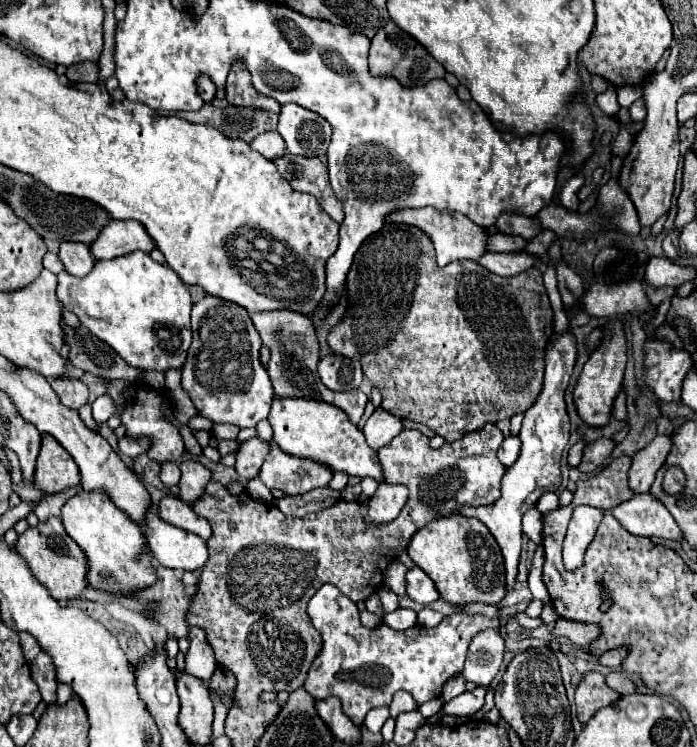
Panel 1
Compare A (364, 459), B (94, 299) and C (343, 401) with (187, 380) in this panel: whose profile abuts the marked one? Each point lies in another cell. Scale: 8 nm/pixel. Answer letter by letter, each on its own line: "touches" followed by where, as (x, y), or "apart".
A: touches (270, 407)
B: touches (191, 336)
C: touches (256, 329)

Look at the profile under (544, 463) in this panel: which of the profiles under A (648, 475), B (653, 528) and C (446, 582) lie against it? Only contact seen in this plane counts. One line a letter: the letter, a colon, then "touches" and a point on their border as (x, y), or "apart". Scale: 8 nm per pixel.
A: apart
B: apart
C: touches (496, 542)

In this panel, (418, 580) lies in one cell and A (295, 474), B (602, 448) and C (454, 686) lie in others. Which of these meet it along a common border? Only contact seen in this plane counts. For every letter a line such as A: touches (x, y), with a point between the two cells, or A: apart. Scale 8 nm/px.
A: apart
B: apart
C: apart

